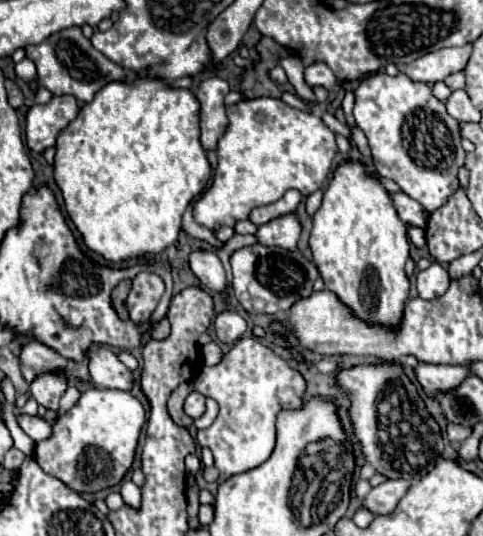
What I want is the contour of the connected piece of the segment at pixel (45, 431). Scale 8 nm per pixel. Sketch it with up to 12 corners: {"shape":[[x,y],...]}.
{"shape":[[17,415],[17,423],[33,441],[51,435],[51,425],[37,415]]}

